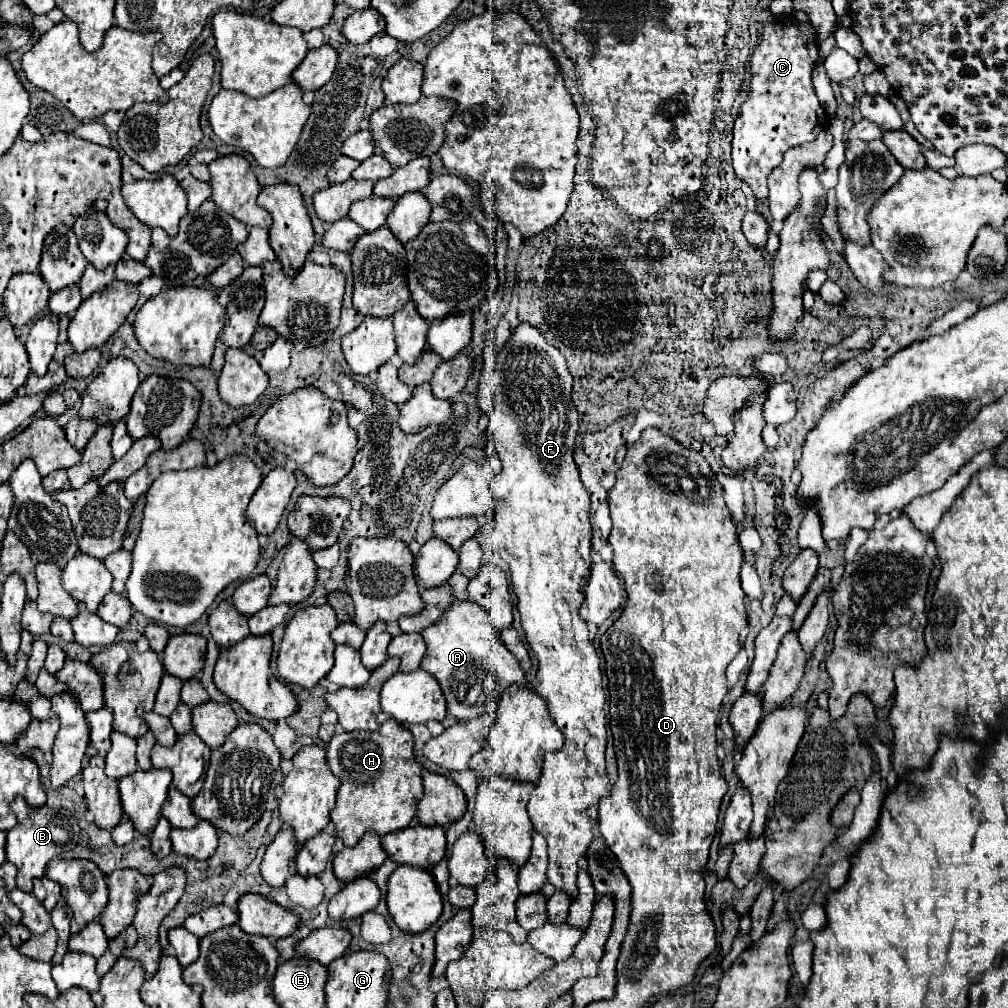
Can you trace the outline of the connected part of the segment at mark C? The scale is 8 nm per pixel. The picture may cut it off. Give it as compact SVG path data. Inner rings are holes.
M770 11L760 15L760 23L764 23L764 41L754 47L750 59L752 87L734 123L732 165L736 177L752 187L754 197L766 201L766 177L782 163L784 151L814 141L830 121L812 87L812 71L818 57L812 25L790 19L774 21Z

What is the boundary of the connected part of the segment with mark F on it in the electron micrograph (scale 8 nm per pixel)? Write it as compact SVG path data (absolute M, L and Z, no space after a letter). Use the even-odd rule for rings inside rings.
M494 319L488 327L488 335L486 335L486 349L484 349L484 367L482 367L482 375L480 375L480 397L478 397L478 405L480 409L488 415L490 419L490 425L485 430L485 434L488 435L488 441L490 445L494 447L494 451L498 453L500 461L502 461L502 473L492 481L492 493L494 493L494 525L492 525L492 531L490 531L490 543L492 543L492 549L496 549L496 553L510 565L510 577L512 577L512 585L514 585L514 593L518 597L518 611L520 611L520 617L522 617L522 627L526 631L526 639L530 643L530 647L534 649L536 657L538 657L538 673L536 673L536 679L538 679L538 693L542 697L546 697L548 701L548 707L550 707L550 715L552 719L556 721L558 729L562 731L564 735L564 747L554 751L552 755L544 755L544 763L542 763L542 773L540 773L540 779L538 779L538 787L536 791L532 793L530 801L528 801L528 815L532 819L532 825L534 829L546 839L548 843L548 879L552 881L552 885L560 891L566 891L570 897L576 897L576 873L578 873L578 861L586 855L586 849L594 837L594 831L592 827L598 823L598 801L600 797L604 797L608 793L608 777L606 777L606 760L605 760L605 749L606 749L606 727L607 717L604 711L606 704L605 690L602 685L602 675L600 675L600 661L598 661L598 653L590 641L590 633L588 633L588 625L586 621L580 619L578 615L578 609L580 609L580 603L582 603L582 589L586 587L586 581L588 581L588 575L590 575L590 565L592 565L592 559L590 559L590 537L592 537L592 527L590 527L590 517L588 517L588 511L590 511L590 497L580 481L580 475L578 475L578 467L574 463L574 441L576 441L576 433L578 433L578 411L572 403L572 397L570 397L570 391L572 391L572 375L570 371L566 369L566 363L564 363L564 357L562 353L552 347L550 343L546 343L546 339L542 337L542 333L538 333L538 329L534 329L532 325L526 325L526 323L520 323L518 329L512 333L510 341L504 345L504 349L500 353L494 351Z

